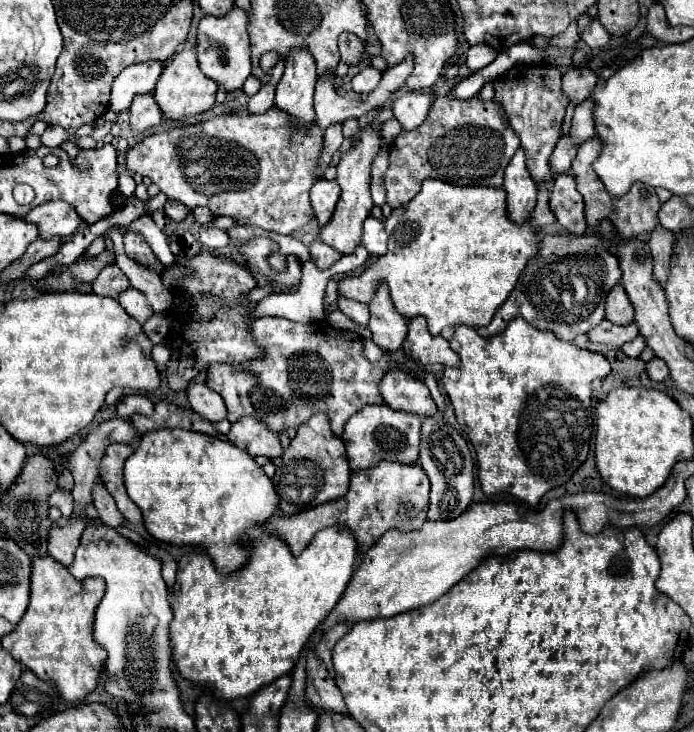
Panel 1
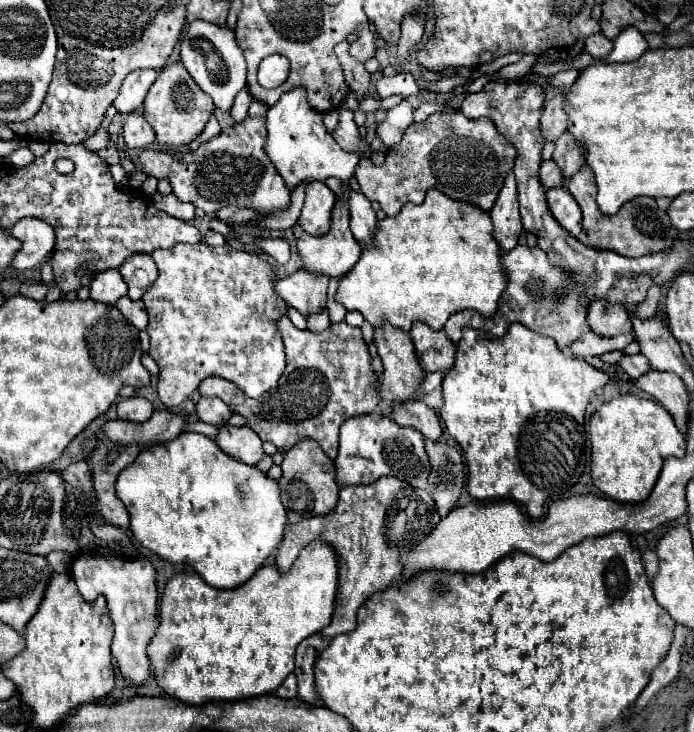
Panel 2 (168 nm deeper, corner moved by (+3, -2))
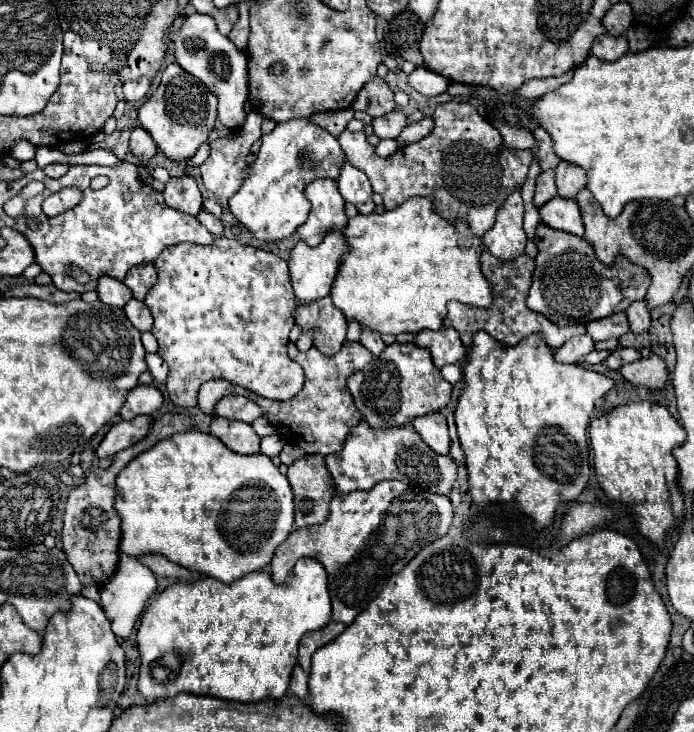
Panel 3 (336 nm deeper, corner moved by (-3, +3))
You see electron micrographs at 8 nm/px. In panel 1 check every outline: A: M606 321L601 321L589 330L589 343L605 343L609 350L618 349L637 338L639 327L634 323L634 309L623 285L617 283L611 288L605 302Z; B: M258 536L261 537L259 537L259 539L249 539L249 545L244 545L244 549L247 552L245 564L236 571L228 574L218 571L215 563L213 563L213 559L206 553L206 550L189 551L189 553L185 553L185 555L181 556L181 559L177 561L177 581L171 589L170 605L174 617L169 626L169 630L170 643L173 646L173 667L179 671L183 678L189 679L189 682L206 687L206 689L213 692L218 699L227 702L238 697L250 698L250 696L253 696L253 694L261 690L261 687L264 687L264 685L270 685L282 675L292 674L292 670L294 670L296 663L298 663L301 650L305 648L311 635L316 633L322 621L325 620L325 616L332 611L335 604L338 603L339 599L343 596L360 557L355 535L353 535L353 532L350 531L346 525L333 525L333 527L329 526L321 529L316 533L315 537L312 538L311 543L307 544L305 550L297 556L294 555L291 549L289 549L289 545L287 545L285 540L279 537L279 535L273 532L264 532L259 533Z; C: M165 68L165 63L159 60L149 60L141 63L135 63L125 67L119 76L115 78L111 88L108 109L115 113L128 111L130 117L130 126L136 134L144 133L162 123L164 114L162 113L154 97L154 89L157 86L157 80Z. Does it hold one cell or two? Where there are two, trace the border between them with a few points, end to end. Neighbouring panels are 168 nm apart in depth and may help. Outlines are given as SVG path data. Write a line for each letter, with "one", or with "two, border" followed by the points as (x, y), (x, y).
A: two, border (606, 320), (614, 324), (633, 322)
B: one
C: two, border (153, 92), (139, 93), (128, 106), (128, 110)

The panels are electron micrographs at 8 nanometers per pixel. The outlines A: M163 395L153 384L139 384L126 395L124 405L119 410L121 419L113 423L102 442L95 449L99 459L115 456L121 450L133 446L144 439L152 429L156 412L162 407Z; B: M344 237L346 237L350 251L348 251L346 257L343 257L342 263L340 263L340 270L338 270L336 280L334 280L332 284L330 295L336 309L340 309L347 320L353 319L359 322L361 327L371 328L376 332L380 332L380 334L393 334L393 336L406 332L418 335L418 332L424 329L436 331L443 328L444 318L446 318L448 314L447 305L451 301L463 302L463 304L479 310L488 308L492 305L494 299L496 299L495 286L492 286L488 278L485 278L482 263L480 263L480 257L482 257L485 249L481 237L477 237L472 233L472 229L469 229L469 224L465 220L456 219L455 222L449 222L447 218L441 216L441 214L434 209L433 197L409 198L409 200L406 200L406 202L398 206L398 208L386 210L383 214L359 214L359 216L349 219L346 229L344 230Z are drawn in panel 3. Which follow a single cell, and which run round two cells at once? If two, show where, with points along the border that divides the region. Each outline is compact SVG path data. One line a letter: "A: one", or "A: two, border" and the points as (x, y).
A: two, border (154, 416), (152, 414), (140, 414), (131, 419), (122, 419)
B: one

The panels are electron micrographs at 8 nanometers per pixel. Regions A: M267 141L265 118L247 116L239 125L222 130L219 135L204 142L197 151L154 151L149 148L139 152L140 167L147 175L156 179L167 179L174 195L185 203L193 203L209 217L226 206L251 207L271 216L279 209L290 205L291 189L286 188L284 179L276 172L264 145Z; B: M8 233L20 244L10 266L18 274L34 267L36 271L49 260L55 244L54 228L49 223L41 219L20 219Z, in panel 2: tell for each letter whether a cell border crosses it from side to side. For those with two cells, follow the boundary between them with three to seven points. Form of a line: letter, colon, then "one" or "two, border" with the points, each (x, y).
A: one
B: one

